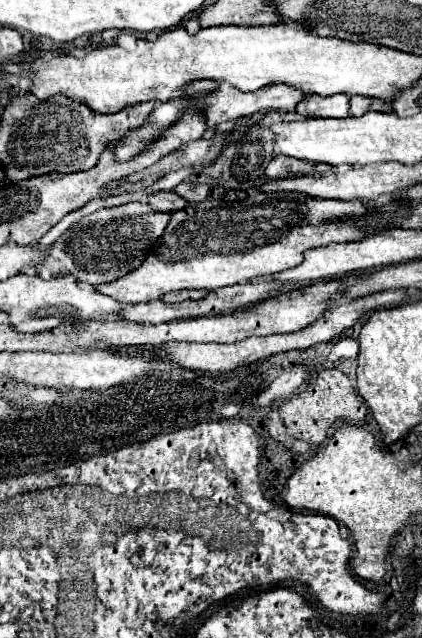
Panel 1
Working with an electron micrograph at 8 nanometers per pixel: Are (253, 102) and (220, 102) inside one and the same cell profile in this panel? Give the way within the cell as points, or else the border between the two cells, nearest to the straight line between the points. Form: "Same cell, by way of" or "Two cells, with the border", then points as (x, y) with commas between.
Same cell, by way of (236, 104)

